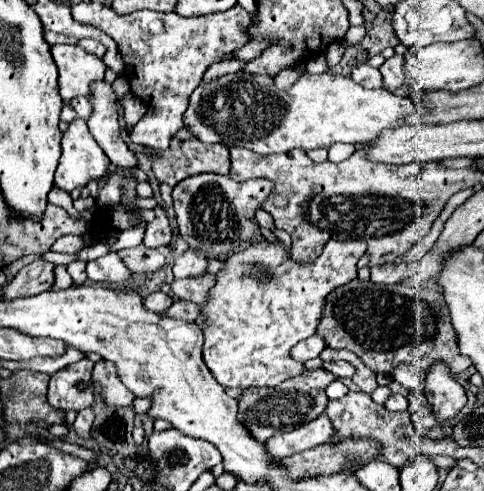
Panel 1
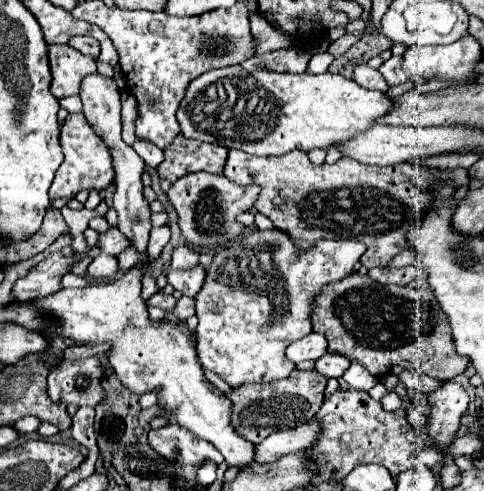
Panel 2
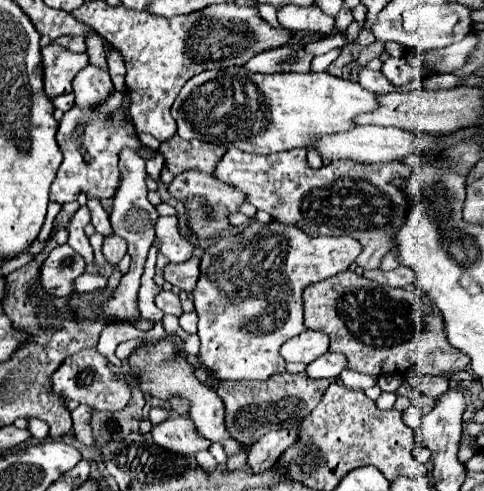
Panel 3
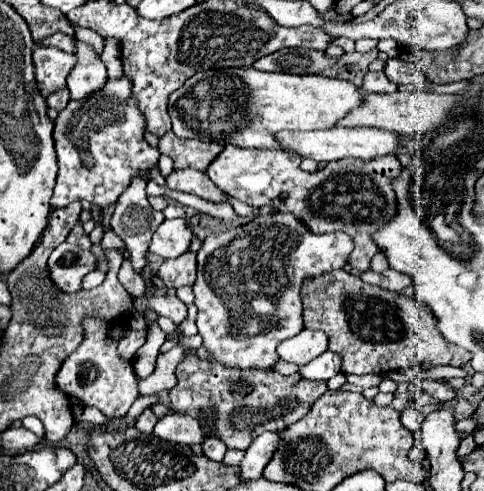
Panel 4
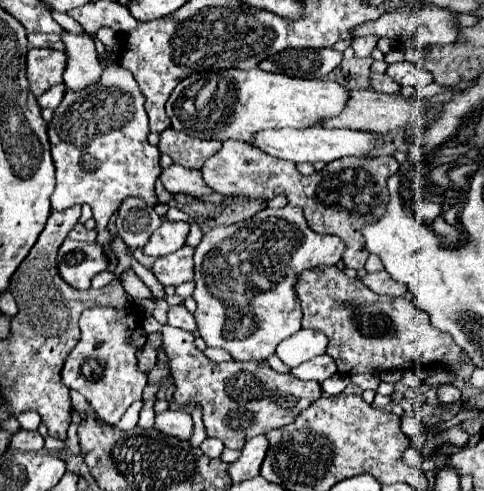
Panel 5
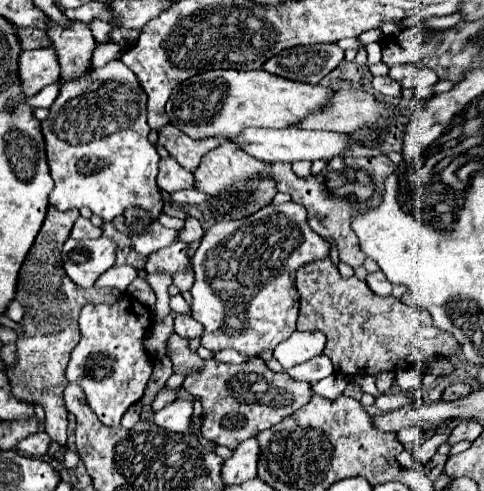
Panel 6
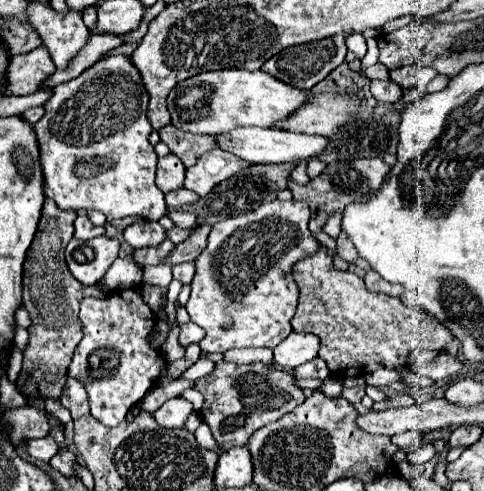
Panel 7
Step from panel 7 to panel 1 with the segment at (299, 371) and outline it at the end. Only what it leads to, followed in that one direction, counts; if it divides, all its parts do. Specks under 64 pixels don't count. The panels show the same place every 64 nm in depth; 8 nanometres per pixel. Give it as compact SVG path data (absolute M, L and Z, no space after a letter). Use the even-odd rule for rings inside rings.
M336 360L336 362L324 362L324 368L330 370L332 374L336 374L338 378L350 378L352 374L356 374L356 368L350 364L350 362L344 362L344 360Z

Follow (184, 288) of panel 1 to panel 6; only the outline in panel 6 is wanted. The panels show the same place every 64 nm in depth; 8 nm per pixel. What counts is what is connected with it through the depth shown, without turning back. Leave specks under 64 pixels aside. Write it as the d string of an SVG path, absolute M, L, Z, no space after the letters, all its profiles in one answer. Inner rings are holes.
M176 242L176 244L172 244L172 248L154 252L146 262L146 272L150 272L150 274L170 274L170 276L174 276L178 272L186 272L186 268L190 266L188 248L190 248L190 244Z

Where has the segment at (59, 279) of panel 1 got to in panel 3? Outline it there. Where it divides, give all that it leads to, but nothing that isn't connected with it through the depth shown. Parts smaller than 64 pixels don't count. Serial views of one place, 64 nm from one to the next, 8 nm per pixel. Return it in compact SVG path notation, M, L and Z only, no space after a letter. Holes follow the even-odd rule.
M80 274L74 280L74 290L76 292L92 292L92 290L102 288L102 286L106 286L106 280L98 274Z

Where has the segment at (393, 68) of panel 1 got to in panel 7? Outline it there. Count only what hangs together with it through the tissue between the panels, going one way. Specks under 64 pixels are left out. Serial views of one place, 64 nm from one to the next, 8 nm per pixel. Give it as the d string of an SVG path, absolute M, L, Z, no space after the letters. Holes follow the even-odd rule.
M400 66L396 70L390 70L390 78L408 90L426 86L434 76L436 76L436 70L424 68L424 66Z

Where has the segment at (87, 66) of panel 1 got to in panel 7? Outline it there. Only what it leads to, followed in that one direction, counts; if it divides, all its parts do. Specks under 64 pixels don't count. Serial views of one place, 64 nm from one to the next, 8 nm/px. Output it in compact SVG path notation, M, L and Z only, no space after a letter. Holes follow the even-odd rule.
M40 46L28 54L12 56L12 68L8 70L8 94L26 96L42 88L42 84L56 72L56 66L46 46Z

